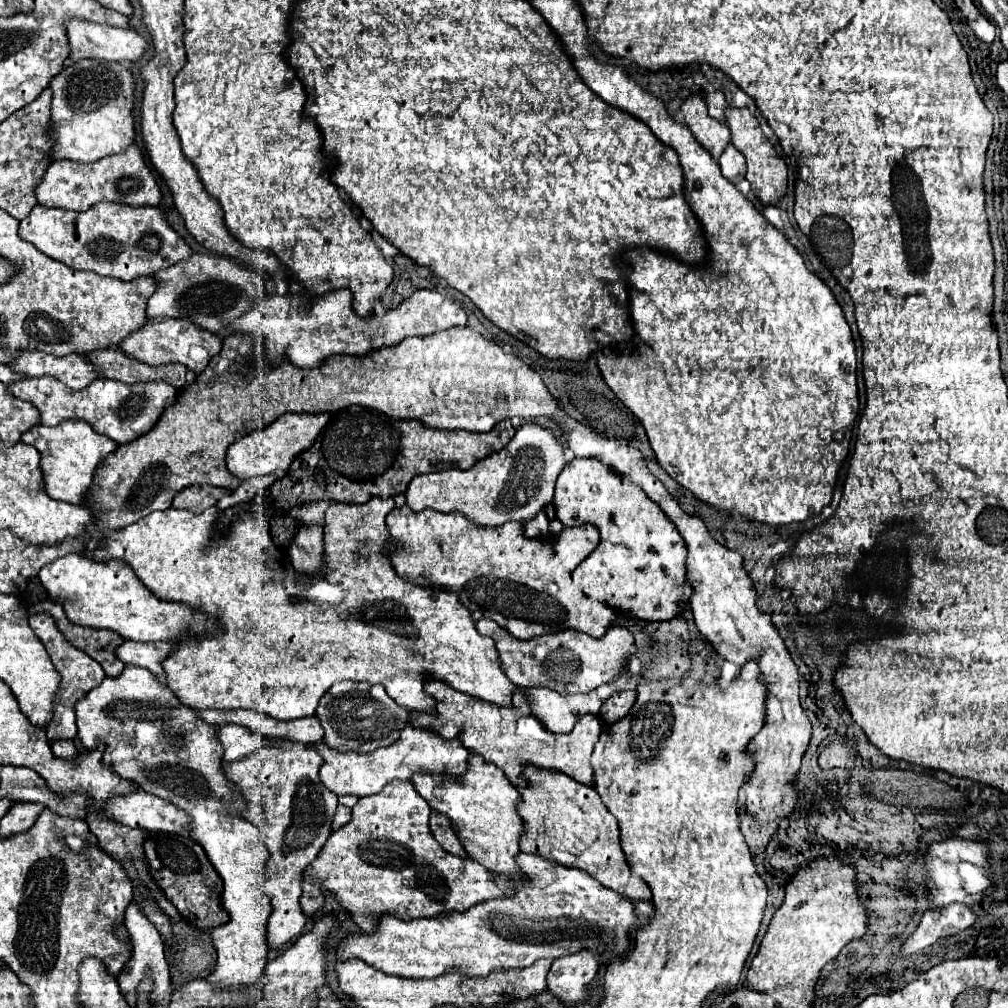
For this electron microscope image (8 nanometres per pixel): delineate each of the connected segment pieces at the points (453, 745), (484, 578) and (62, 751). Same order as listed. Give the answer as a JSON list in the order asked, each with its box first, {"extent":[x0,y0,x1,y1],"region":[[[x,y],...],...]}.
[{"extent":[315,723,469,797],"region":[[[411,723],[405,727],[401,737],[389,745],[381,747],[371,753],[341,753],[337,749],[327,747],[325,743],[315,743],[315,749],[321,751],[325,763],[321,765],[321,781],[323,785],[337,793],[355,793],[359,797],[379,793],[387,783],[393,779],[399,781],[413,781],[415,773],[427,773],[427,775],[447,775],[451,779],[459,779],[469,769],[469,751],[463,747],[459,739],[443,739],[431,729],[413,727]]]},{"extent":[387,505,629,641],"region":[[[407,505],[393,509],[387,521],[389,533],[399,541],[399,547],[391,553],[399,577],[421,587],[453,591],[461,597],[467,591],[469,611],[485,611],[485,619],[493,619],[517,639],[527,641],[563,629],[583,631],[599,639],[617,619],[629,617],[605,603],[593,603],[573,589],[571,573],[559,567],[553,545],[549,541],[545,541],[545,547],[535,545],[537,539],[527,539],[521,523],[479,527],[463,513],[413,511]]]},{"extent":[51,741,77,759],"region":[[[53,741],[51,749],[53,749],[53,753],[57,757],[69,757],[69,759],[73,759],[77,755],[77,749],[75,749],[73,741]]]}]

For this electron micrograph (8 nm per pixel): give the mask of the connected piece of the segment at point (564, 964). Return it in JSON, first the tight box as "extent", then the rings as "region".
{"extent":[547,951,599,1005],"region":[[[579,951],[555,959],[547,975],[549,991],[565,1005],[579,1005],[589,997],[589,987],[599,971],[597,957],[591,951]]]}

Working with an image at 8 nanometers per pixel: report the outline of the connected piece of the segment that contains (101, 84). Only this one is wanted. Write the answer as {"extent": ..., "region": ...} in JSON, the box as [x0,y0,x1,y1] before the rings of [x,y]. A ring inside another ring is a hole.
{"extent":[51,59,135,163],"region":[[[81,59],[53,77],[51,89],[51,121],[55,129],[53,159],[95,163],[101,157],[125,151],[135,141],[135,81],[125,65],[99,59]]]}

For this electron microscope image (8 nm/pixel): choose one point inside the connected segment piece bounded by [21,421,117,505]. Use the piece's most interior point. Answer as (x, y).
(70, 453)

